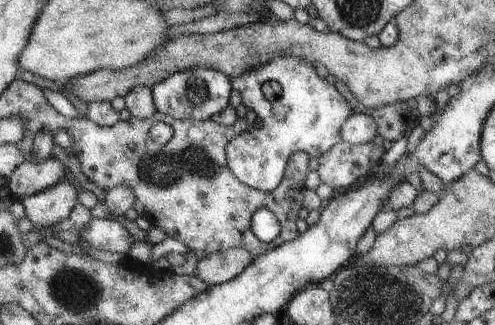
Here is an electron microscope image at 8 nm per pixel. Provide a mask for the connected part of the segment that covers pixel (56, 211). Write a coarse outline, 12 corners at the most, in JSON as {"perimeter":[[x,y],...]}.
{"perimeter":[[71,178],[25,196],[26,217],[48,229],[69,217],[80,188]]}

